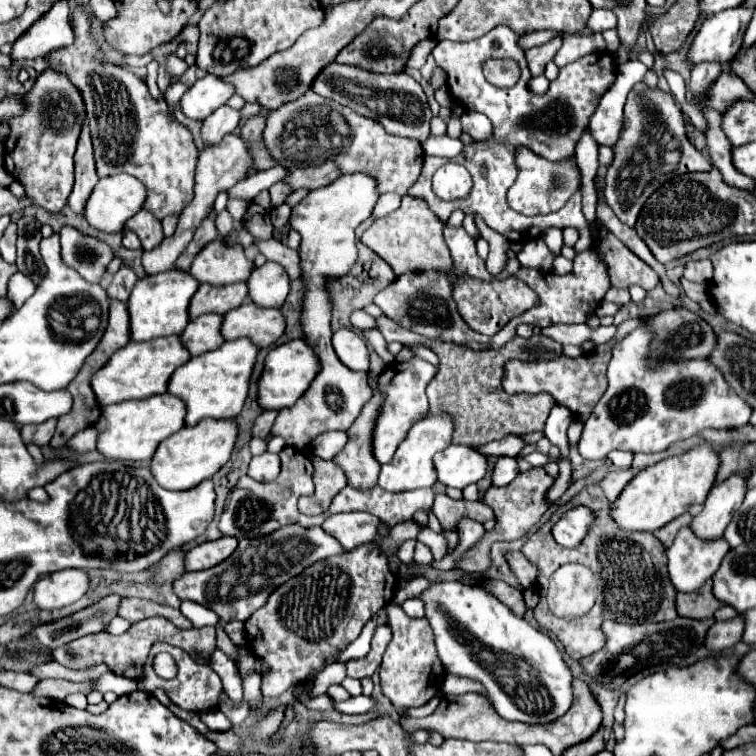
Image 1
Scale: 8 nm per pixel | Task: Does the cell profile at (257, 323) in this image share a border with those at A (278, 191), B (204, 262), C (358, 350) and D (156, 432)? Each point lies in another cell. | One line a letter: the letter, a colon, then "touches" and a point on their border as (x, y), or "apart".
A: apart
B: apart
C: apart
D: apart

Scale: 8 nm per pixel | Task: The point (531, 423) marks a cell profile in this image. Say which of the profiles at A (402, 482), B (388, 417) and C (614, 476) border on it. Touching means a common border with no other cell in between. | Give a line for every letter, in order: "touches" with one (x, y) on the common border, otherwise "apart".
A: touches (451, 420)
B: touches (426, 391)
C: apart

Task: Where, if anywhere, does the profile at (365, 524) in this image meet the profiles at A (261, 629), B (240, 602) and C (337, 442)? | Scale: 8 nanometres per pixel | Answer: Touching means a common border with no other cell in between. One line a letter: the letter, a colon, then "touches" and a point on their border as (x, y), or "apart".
A: touches (360, 545)
B: touches (334, 537)
C: apart

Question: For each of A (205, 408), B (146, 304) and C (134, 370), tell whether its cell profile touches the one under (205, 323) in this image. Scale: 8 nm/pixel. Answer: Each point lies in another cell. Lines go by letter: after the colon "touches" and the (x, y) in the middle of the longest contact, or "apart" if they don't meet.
A: touches (210, 350)
B: touches (184, 328)
C: touches (184, 346)

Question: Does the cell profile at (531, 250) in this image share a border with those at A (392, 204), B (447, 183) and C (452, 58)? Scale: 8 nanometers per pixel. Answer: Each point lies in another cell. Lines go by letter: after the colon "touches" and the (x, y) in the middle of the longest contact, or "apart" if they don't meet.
A: apart
B: apart
C: touches (531, 239)

